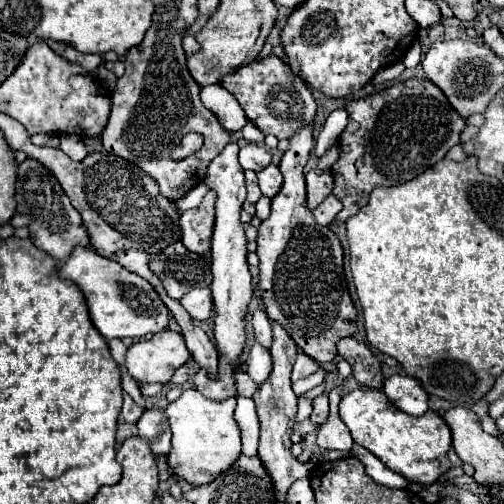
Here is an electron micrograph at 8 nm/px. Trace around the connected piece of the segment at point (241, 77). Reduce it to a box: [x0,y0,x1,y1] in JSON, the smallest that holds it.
[220,55,316,139]

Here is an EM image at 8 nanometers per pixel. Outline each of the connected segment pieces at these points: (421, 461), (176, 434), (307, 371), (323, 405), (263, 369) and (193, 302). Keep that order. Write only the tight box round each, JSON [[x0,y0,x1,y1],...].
[[340,389,452,485],[164,389,240,487],[292,353,318,381],[310,395,328,425],[248,343,272,385],[180,287,214,321]]

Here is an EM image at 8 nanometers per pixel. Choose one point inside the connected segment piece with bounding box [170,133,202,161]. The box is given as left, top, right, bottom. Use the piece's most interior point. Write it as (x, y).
(189, 145)

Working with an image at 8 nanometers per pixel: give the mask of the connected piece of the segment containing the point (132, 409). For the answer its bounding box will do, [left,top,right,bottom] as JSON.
[122,393,144,423]

